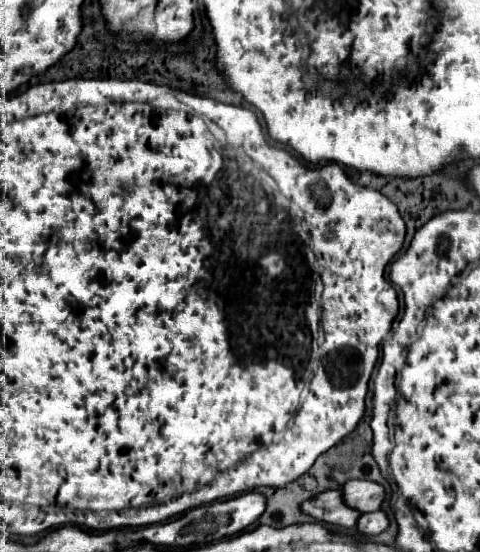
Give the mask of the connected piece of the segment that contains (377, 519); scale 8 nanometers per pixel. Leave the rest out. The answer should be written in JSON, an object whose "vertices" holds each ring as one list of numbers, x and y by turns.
{"vertices":[[377,510,377,512,369,512,369,514,361,514,359,522,357,522,357,530,365,536,375,536,381,534,385,528,389,526,389,520,385,516,385,512]]}

